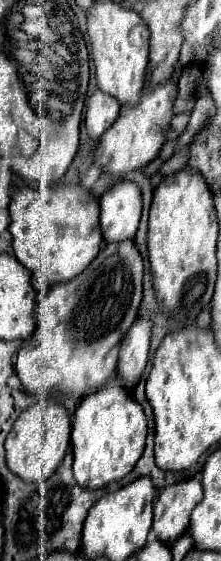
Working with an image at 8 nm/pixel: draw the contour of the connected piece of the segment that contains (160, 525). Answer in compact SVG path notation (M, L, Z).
M196 476L164 488L154 506L152 530L158 540L168 544L178 540L186 532L190 524L190 514L200 500L202 484Z

